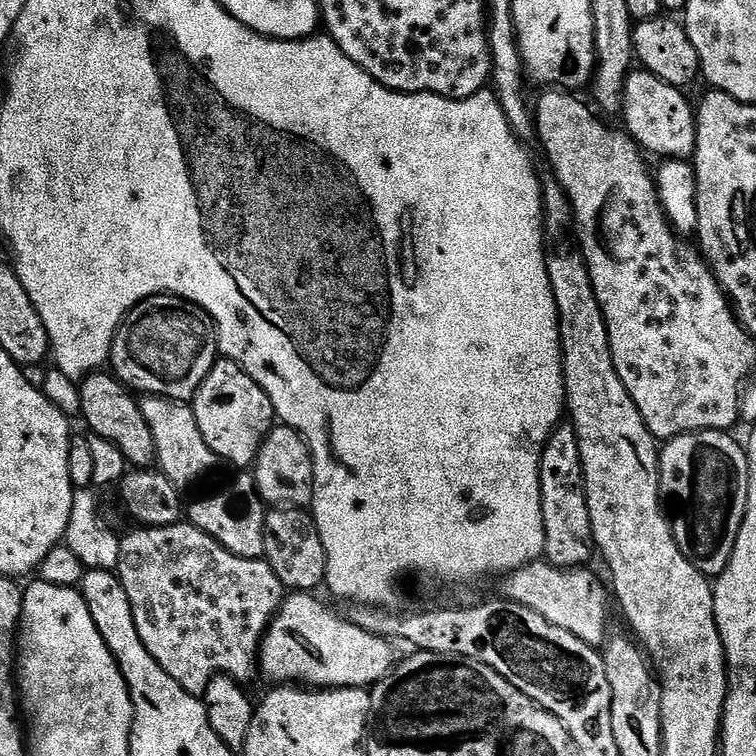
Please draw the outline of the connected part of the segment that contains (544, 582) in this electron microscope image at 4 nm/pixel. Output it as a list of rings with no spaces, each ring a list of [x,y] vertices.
[[[543,558],[534,560],[531,564],[522,566],[503,577],[504,592],[502,592],[502,596],[505,600],[513,600],[515,604],[521,604],[534,610],[534,614],[542,614],[542,618],[546,618],[546,622],[554,622],[554,626],[562,626],[562,630],[570,630],[570,634],[574,634],[574,638],[582,638],[582,642],[586,642],[591,648],[599,649],[610,635],[610,629],[608,629],[610,592],[605,585],[604,589],[602,585],[596,584],[595,578],[592,577],[592,570],[588,566],[555,568]]]

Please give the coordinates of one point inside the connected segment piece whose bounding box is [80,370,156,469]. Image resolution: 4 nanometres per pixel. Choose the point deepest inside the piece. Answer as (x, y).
(113, 412)

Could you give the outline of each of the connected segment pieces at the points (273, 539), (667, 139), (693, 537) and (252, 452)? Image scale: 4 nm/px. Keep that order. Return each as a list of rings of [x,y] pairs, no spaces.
[[[276,506],[264,518],[264,555],[268,565],[278,574],[285,589],[292,592],[315,593],[316,587],[328,578],[326,546],[318,534],[318,526],[311,511],[304,508]]]
[[[633,70],[629,72],[624,83],[624,106],[622,117],[624,116],[623,127],[629,136],[636,141],[637,145],[645,153],[667,158],[669,160],[687,161],[696,150],[696,113],[693,101],[688,101],[684,97],[685,93],[679,88],[670,86],[662,82],[662,78],[654,78],[654,74],[643,70]]]
[[[727,431],[687,432],[663,445],[660,452],[660,502],[664,506],[668,525],[672,527],[678,550],[698,571],[709,578],[721,576],[734,554],[738,530],[746,514],[748,501],[748,454]]]
[[[227,358],[217,359],[216,365],[206,374],[202,386],[192,397],[194,418],[198,418],[198,430],[206,438],[206,446],[224,463],[233,464],[236,470],[248,470],[255,465],[262,442],[274,427],[276,411],[270,398],[242,366]]]

